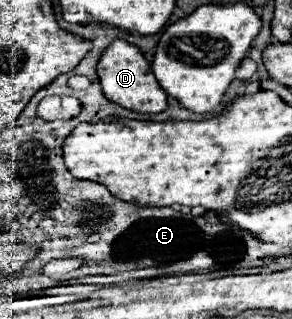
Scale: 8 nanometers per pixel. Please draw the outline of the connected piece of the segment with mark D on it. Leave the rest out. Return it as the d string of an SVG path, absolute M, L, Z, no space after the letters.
M113 40L103 52L97 62L97 76L103 88L103 94L107 100L143 114L157 114L167 108L167 94L155 80L149 62L141 54L141 50L135 44L129 44L127 40Z

